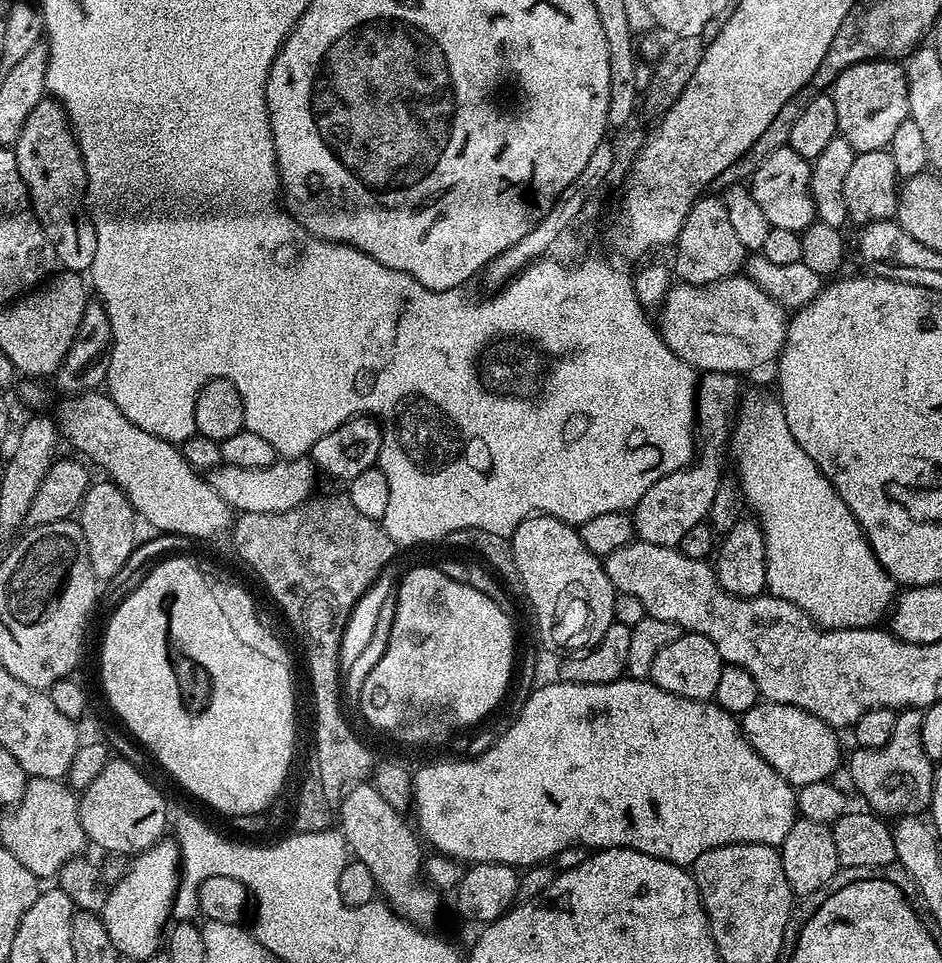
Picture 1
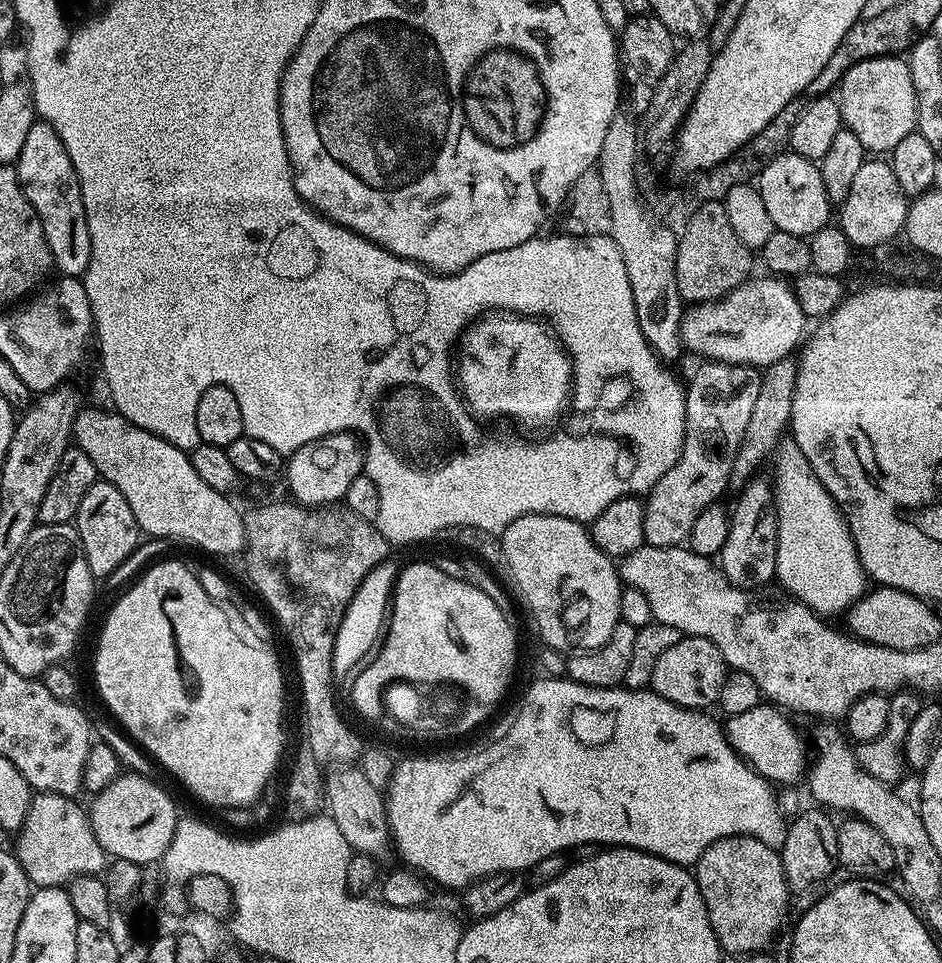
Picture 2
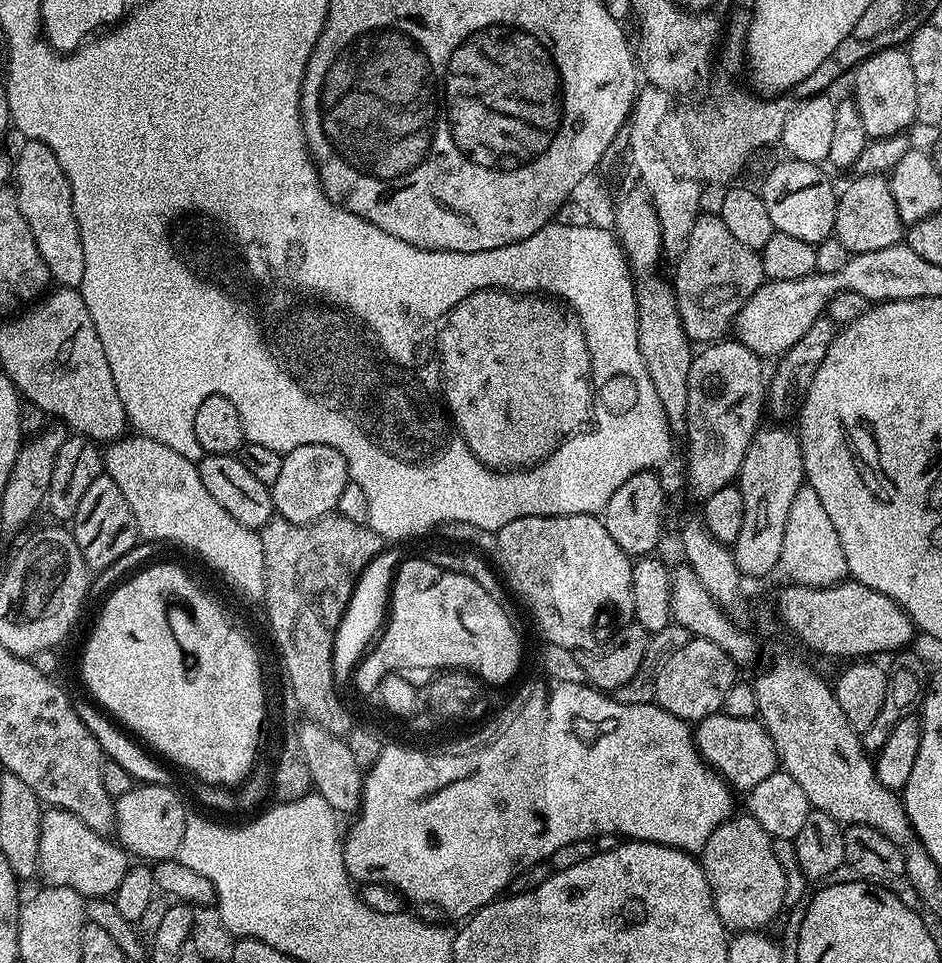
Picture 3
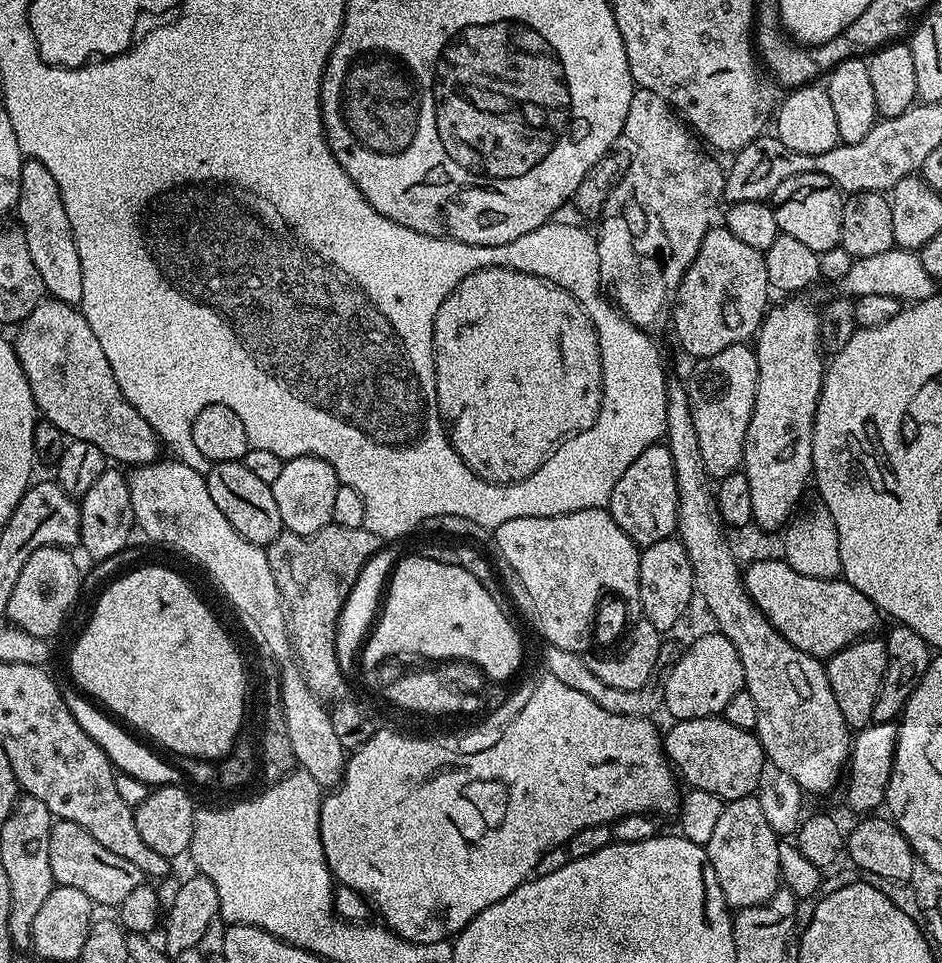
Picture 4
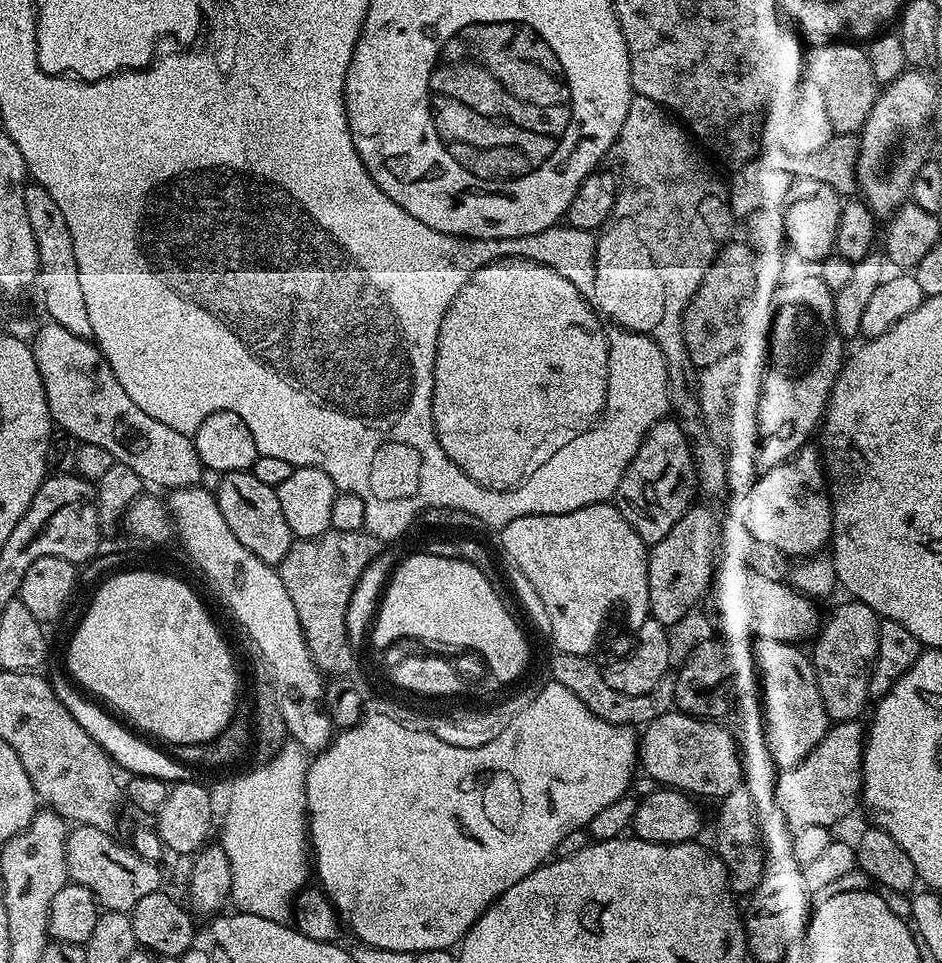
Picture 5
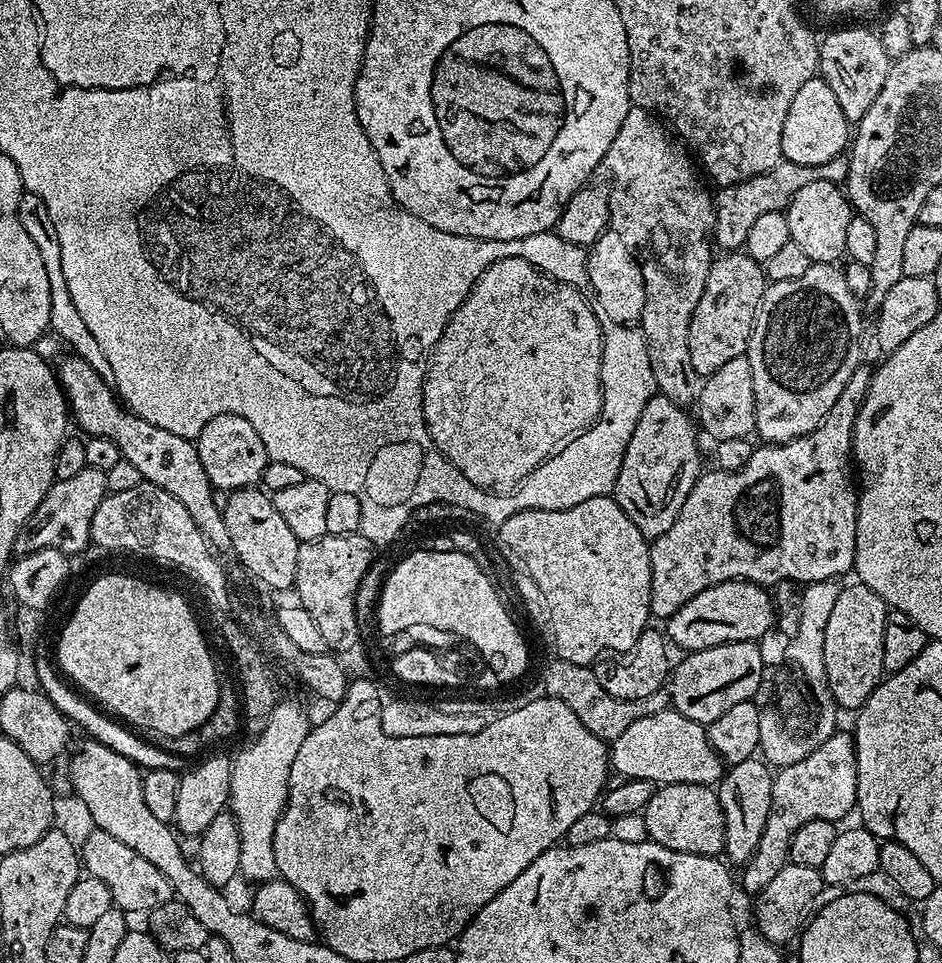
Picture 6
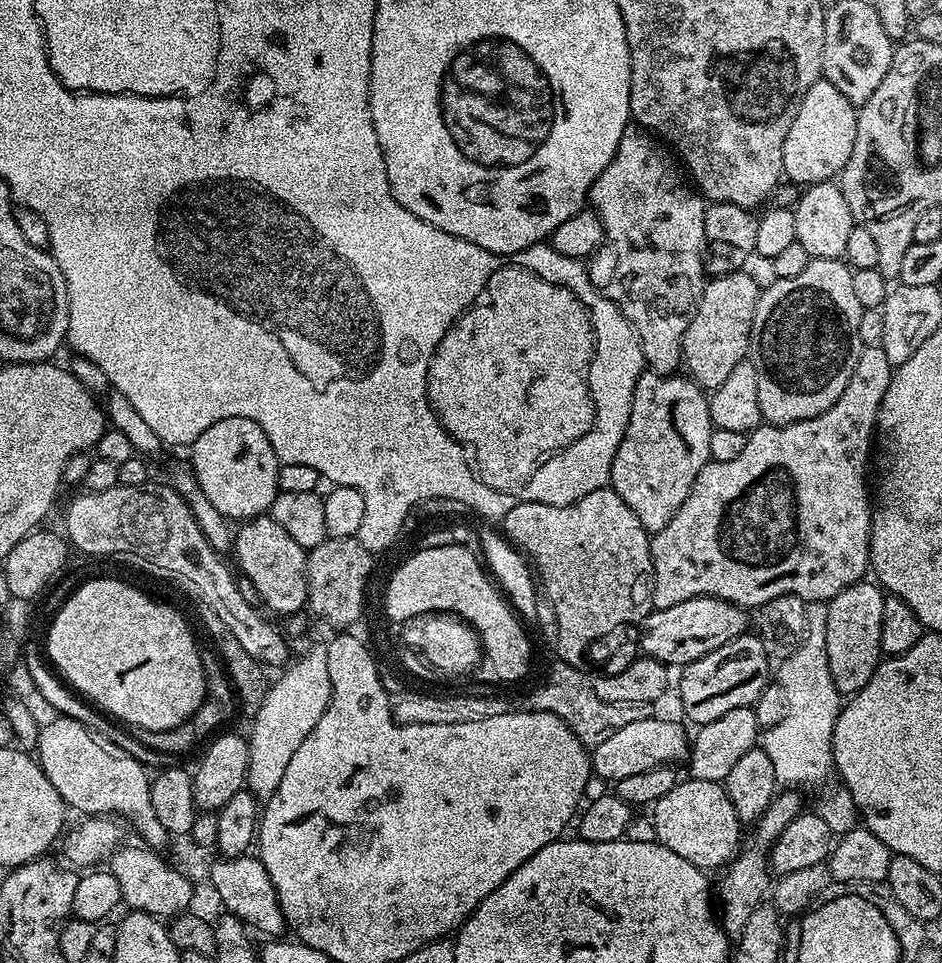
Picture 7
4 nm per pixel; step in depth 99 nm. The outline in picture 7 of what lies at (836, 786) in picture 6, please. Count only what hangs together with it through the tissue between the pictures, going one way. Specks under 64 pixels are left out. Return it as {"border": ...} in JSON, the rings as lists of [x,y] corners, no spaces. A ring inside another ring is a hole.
{"border":[[[784,790],[773,799],[771,806],[761,815],[755,825],[756,837],[752,840],[752,845],[745,847],[737,855],[731,864],[727,865],[724,877],[720,880],[720,900],[718,896],[718,919],[720,927],[724,930],[724,935],[729,938],[738,938],[742,930],[746,930],[746,921],[754,910],[765,903],[770,892],[770,853],[772,845],[777,838],[790,826],[794,817],[799,816],[802,811],[800,805],[801,793],[796,790]],[[748,848],[748,849],[747,849]],[[728,872],[728,873],[727,873]]]}

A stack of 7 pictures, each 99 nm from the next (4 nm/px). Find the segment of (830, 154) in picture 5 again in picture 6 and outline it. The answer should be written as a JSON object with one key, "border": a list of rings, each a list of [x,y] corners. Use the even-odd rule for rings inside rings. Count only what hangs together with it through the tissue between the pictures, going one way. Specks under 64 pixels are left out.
{"border":[[[843,155],[835,156],[830,162],[818,166],[802,166],[798,162],[790,162],[781,159],[779,164],[774,165],[769,172],[758,174],[749,180],[743,180],[737,184],[723,185],[715,193],[714,211],[716,223],[714,225],[714,244],[720,250],[740,250],[746,242],[746,234],[750,234],[750,226],[762,214],[771,212],[784,212],[788,203],[807,186],[815,180],[825,180],[831,184],[843,185],[848,178],[848,162]]]}

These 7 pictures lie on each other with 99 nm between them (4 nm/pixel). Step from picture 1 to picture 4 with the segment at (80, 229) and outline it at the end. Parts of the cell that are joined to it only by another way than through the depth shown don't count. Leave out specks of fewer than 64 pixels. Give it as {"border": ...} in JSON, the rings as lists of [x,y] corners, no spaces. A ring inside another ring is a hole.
{"border":[[[31,158],[25,159],[22,166],[22,186],[20,187],[20,203],[16,205],[14,209],[14,216],[17,216],[18,227],[23,232],[26,238],[26,246],[30,246],[30,259],[34,261],[34,270],[38,270],[38,274],[42,274],[42,282],[44,283],[45,293],[53,300],[61,300],[67,304],[76,306],[79,305],[82,298],[82,262],[78,258],[78,246],[74,242],[74,234],[70,230],[70,218],[66,218],[66,206],[62,202],[60,197],[60,191],[58,190],[58,182],[54,182],[54,177],[50,175],[50,170],[46,170],[46,166],[42,166],[42,162],[33,160]]]}

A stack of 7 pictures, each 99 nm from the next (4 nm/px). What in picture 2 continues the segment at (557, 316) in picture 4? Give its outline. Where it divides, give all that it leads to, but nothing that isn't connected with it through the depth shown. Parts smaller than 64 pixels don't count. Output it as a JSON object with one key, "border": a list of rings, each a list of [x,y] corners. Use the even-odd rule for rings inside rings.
{"border":[[[489,310],[477,316],[460,333],[454,348],[454,380],[459,395],[477,417],[505,416],[524,428],[544,428],[554,423],[569,403],[573,379],[572,357],[561,344],[559,336],[547,323],[531,316]]]}

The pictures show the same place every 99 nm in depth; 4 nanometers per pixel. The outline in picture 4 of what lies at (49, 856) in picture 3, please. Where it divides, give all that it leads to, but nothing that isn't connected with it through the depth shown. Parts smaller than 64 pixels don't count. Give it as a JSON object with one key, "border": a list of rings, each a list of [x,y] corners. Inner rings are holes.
{"border":[[[56,820],[53,823],[52,833],[50,834],[50,870],[52,871],[53,881],[57,885],[74,886],[74,890],[82,890],[82,894],[90,897],[93,905],[105,904],[106,907],[112,909],[119,906],[122,898],[130,895],[131,891],[142,882],[142,874],[138,870],[138,866],[134,866],[134,862],[121,858],[119,854],[110,854],[110,850],[106,850],[106,846],[102,846],[102,842],[90,838],[90,834],[86,834],[86,830],[82,830],[82,826],[78,826],[69,820]]]}

